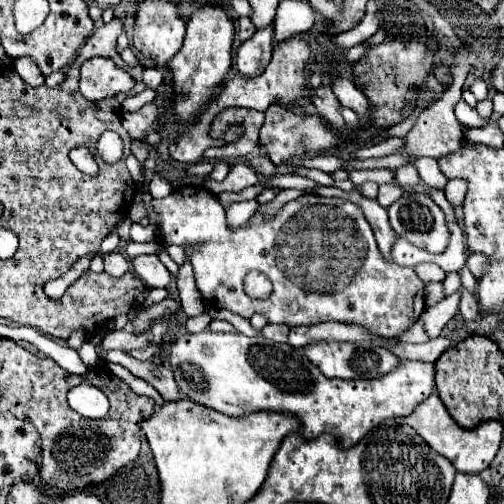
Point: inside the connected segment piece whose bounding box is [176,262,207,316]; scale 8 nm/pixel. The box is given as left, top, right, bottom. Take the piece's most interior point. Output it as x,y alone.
189,296

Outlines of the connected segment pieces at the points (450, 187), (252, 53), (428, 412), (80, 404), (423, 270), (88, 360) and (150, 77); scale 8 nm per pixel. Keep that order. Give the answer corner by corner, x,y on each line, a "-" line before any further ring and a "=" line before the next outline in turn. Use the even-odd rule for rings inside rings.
449,180
447,186
445,186
445,196
447,200
451,202
453,208
457,206
463,206
463,198
465,198
465,192
467,192
467,182
463,180
=
273,26
261,28
237,50
237,68
243,76
259,76
273,56
=
433,392
425,402
417,404
415,410
405,416
405,422
439,454
443,454
445,458
451,460
451,464
465,474
479,474
483,472
495,458
499,446
501,446
501,432
503,432
503,424
499,420
487,420
481,422
477,428
465,430
461,428
451,414
447,412
445,404
441,402
439,394
=
83,382
69,390
69,406
83,417
101,419
108,414
106,411
109,409
109,402
97,386
=
420,263
414,267
416,274
419,274
419,278
423,282
443,282
445,280
445,272
434,263
=
85,342
85,344
79,348
79,356
81,356
81,360
83,360
83,362
85,362
89,368
97,366
97,360
99,360
99,356
97,356
97,348
95,348
93,344
=
147,68
143,72
143,82
147,88
157,88
163,82
163,72
157,68

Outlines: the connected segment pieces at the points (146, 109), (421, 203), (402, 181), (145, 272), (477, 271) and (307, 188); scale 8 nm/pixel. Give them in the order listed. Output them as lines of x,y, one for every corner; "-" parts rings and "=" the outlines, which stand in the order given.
151,102
151,104
145,104
143,108
139,108
135,112
123,112
121,114
121,124
129,132
131,138
141,140
141,138
147,136
147,132
155,124
157,116
159,116
159,110
157,110
155,102
=
405,192
397,202
389,206
389,222
397,236
431,254
441,254
449,244
449,228
445,222
445,214
425,192
=
411,164
401,166
399,170
395,170
395,174
397,174
397,184
399,184
401,188
413,188
413,186
419,184
419,180
421,180
417,168
411,166
=
137,256
133,258
133,270
147,288
165,288
169,284
169,270
161,264
157,256
=
471,254
467,258
467,266
471,266
471,272
475,276
481,276
483,270
485,270
485,262
487,262
487,256
481,256
481,254
=
295,173
277,174
277,176
273,176
270,179
269,184
273,188
295,188
305,192
313,192
318,187
318,184
311,179
299,176

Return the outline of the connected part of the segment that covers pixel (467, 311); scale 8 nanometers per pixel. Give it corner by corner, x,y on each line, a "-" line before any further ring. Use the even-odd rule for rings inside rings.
461,288
461,300
459,300
459,312
461,316
469,322
475,320
479,314
479,304
477,304
477,296
473,292
469,292
467,288

